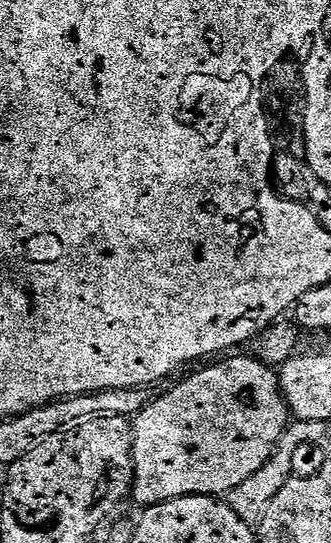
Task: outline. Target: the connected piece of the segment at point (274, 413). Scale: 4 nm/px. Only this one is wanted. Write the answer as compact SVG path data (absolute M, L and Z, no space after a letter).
M226 356L221 360L215 361L213 364L203 365L206 366L203 368L203 370L198 370L194 375L191 376L191 378L186 378L183 380L183 382L176 383L175 386L167 392L167 394L162 394L159 396L159 398L157 395L157 397L151 400L151 402L148 403L142 411L134 415L132 419L132 425L134 427L134 484L132 487L132 498L133 501L136 500L139 502L139 507L145 508L147 506L158 506L162 502L167 502L168 500L176 500L177 498L183 498L184 496L200 496L201 494L205 494L207 496L225 496L225 494L227 494L228 492L232 492L232 488L236 488L236 484L244 484L244 480L248 480L248 476L252 476L252 472L260 472L260 468L264 468L264 464L267 462L267 460L270 459L275 448L278 447L278 441L282 439L282 434L286 430L287 426L291 425L292 415L289 408L286 407L286 401L282 399L282 389L280 389L278 386L277 373L275 373L275 371L271 369L271 367L266 366L253 356L247 356L247 358L230 357L234 356Z

